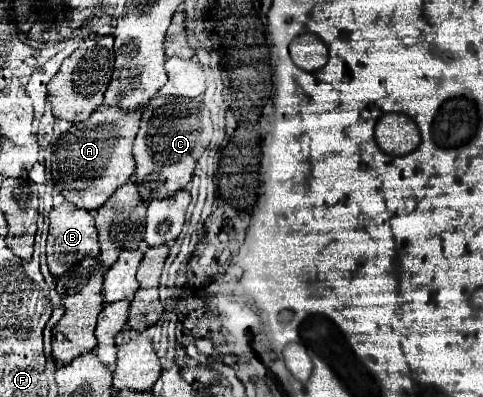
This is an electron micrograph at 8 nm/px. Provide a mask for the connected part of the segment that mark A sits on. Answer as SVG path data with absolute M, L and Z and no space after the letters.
M100 107L88 119L74 123L68 133L64 133L54 143L52 155L52 177L54 185L60 189L64 199L72 201L80 209L98 209L120 183L130 179L136 169L136 159L132 155L134 137L140 127L142 109L138 111L118 111L118 107Z

